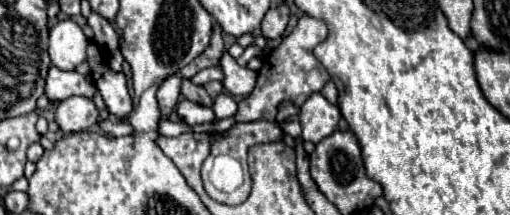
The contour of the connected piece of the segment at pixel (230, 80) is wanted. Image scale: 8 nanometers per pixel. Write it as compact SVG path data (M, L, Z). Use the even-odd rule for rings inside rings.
M228 52L222 54L220 68L224 72L222 84L230 94L240 94L240 96L250 94L250 90L256 84L256 72L254 70L240 66Z

